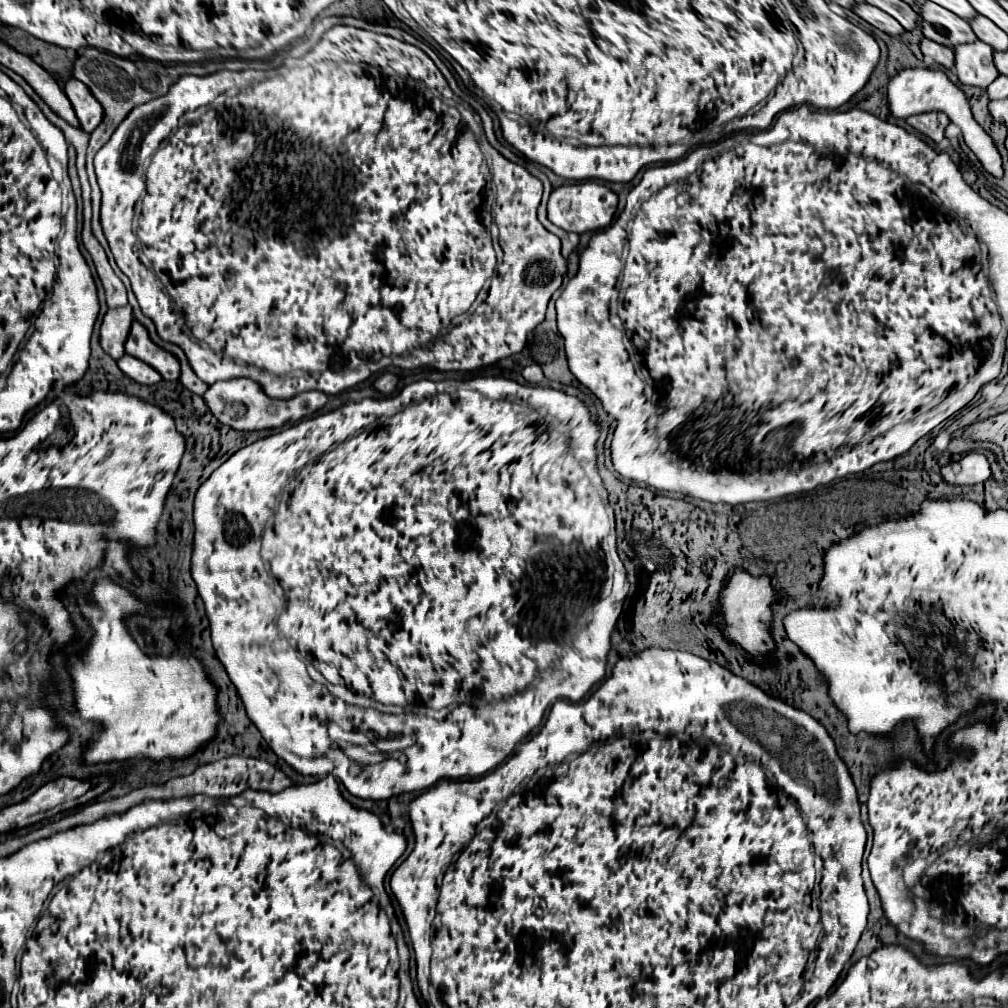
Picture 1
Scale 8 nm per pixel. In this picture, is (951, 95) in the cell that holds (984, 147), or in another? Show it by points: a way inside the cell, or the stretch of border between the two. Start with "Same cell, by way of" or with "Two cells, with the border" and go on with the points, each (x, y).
Same cell, by way of (963, 121)

